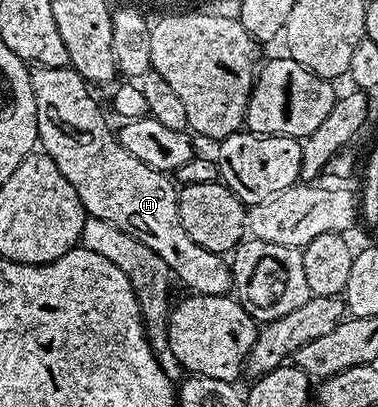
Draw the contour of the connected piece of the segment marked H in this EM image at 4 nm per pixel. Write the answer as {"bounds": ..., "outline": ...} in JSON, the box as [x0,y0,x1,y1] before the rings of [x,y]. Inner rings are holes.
{"bounds":[31,65,233,297],"outline":[[[44,65],[31,69],[31,82],[33,99],[37,99],[38,144],[42,152],[51,157],[53,163],[57,163],[57,171],[61,171],[61,175],[69,179],[73,191],[77,191],[77,199],[81,199],[84,213],[108,221],[155,251],[168,264],[174,280],[178,284],[180,281],[192,294],[200,297],[230,294],[233,282],[228,258],[221,253],[205,251],[201,243],[193,243],[193,239],[189,239],[189,231],[185,231],[185,223],[181,223],[179,189],[176,182],[168,174],[141,163],[141,159],[129,155],[129,151],[121,147],[118,136],[107,126],[107,117],[103,114],[102,107],[95,102],[95,97],[91,94],[93,89],[89,82],[72,67]]]}

